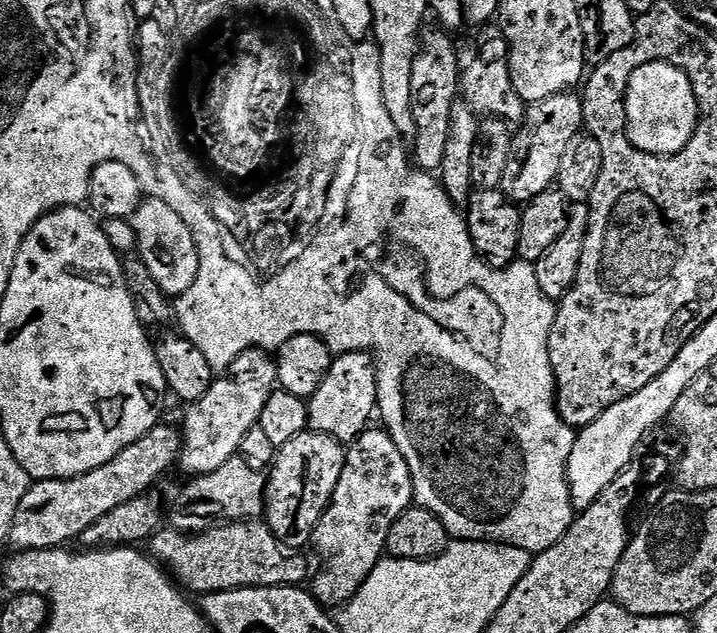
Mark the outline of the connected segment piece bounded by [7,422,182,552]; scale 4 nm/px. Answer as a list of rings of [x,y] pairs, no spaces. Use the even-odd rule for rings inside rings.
[[[161,422],[149,432],[144,432],[130,446],[126,446],[106,466],[98,466],[98,470],[90,470],[81,476],[72,476],[68,480],[37,480],[31,485],[25,497],[18,502],[14,518],[10,522],[7,543],[18,552],[29,550],[46,550],[47,548],[64,548],[71,540],[79,541],[86,530],[90,530],[98,518],[106,518],[114,510],[114,506],[122,506],[122,502],[130,502],[130,498],[138,498],[157,487],[156,483],[177,463],[180,456],[182,436],[167,422]]]

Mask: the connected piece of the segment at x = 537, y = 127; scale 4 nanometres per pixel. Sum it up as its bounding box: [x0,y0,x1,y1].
[500,91,583,206]

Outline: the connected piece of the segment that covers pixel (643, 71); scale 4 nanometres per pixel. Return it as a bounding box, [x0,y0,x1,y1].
[624,61,700,158]

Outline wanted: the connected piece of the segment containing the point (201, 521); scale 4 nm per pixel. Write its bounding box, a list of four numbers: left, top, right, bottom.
[166,458,266,534]

